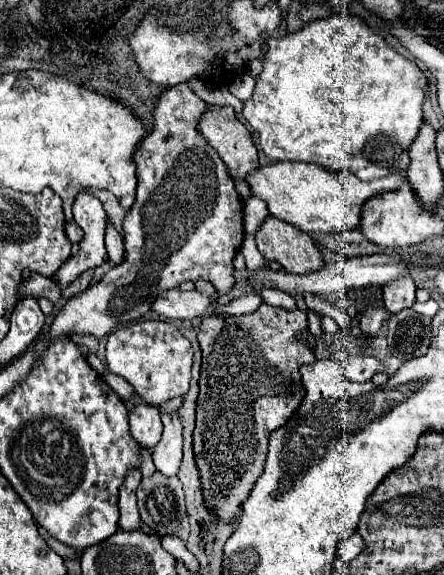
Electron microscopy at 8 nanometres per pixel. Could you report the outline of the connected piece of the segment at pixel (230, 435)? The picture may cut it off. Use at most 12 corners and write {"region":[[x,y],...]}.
{"region":[[303,311],[203,317],[193,449],[223,521],[303,401]]}

